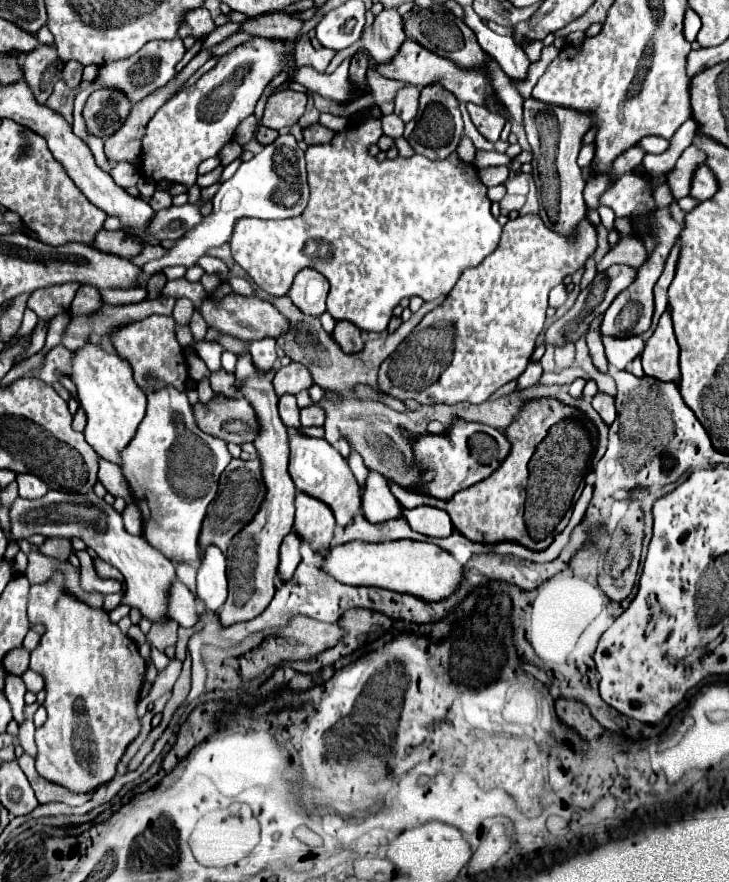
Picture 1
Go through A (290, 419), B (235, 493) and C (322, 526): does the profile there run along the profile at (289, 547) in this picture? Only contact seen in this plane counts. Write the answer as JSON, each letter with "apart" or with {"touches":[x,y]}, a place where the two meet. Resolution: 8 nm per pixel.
{"A":"apart","B":"apart","C":{"touches":[297,534]}}

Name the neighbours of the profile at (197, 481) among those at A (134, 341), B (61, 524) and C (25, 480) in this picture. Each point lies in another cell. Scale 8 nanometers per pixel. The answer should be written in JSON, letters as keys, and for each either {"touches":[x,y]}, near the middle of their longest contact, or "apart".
{"A":{"touches":[167,386]},"B":{"touches":[157,550]},"C":"apart"}

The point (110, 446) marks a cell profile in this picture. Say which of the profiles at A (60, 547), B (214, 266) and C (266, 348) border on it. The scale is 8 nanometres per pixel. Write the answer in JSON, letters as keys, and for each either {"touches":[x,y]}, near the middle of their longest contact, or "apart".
{"A":"apart","B":"apart","C":"apart"}

